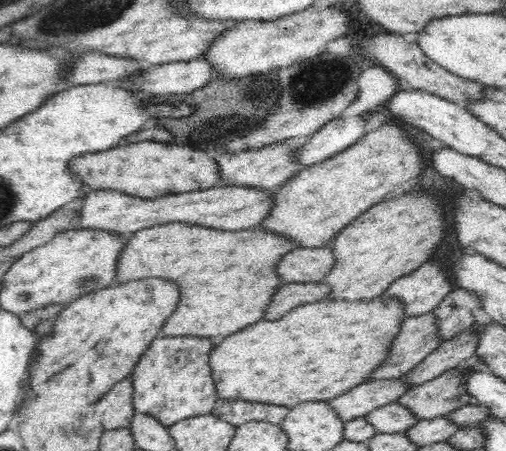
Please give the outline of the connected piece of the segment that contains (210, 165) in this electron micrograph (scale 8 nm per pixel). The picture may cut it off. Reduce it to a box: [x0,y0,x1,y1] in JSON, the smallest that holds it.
[68,141,220,199]

